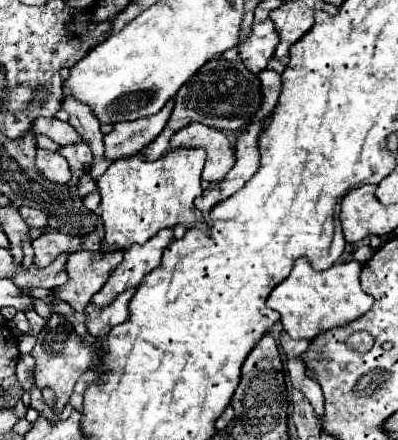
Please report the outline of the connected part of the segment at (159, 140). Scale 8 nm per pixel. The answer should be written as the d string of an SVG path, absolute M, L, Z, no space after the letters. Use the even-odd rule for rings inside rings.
M231 48L227 54L221 54L219 58L209 60L197 74L193 74L193 78L189 78L189 82L185 82L185 86L181 86L181 90L177 92L173 114L171 114L173 118L169 118L161 134L141 150L141 156L151 162L161 158L169 148L171 136L177 130L189 126L191 122L201 122L209 128L219 128L219 130L243 130L253 120L259 104L261 104L259 78L257 74L245 68L239 56L239 50Z

